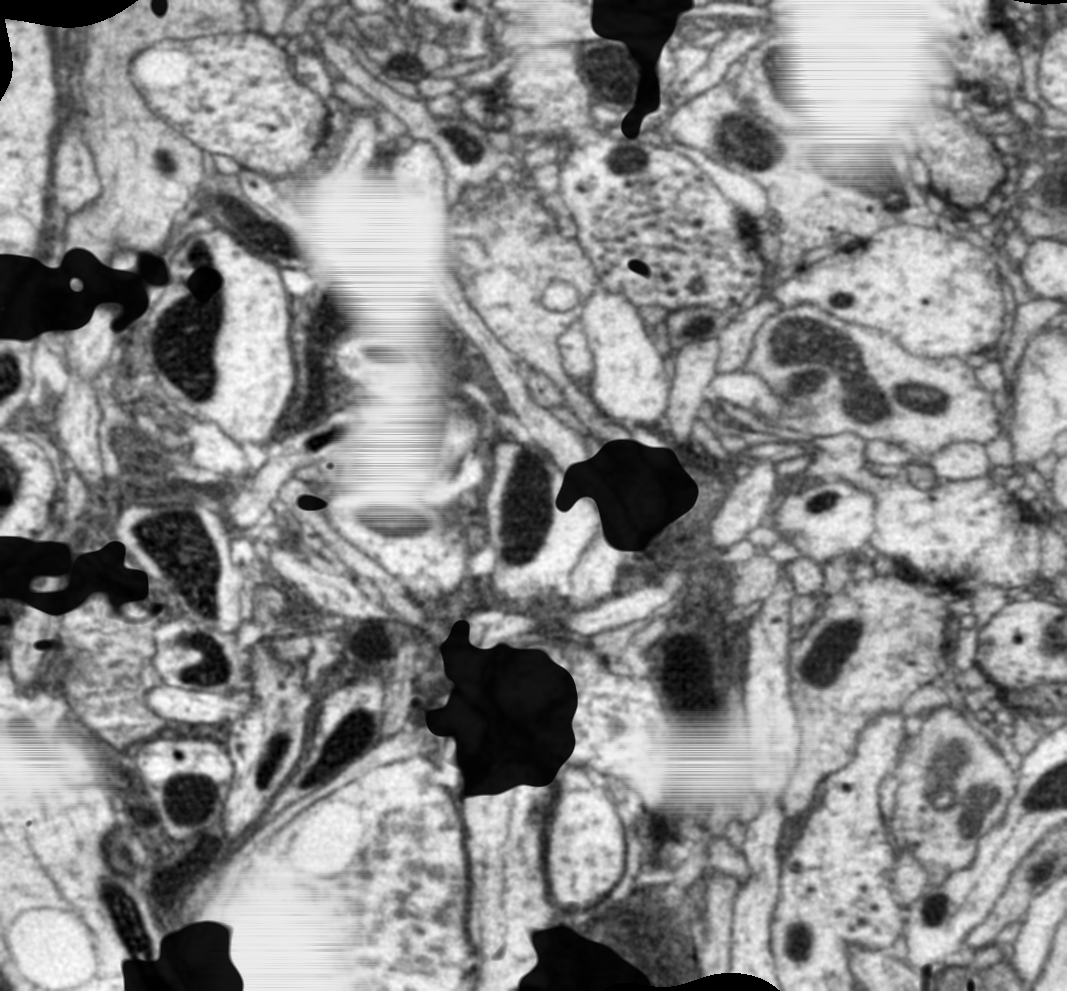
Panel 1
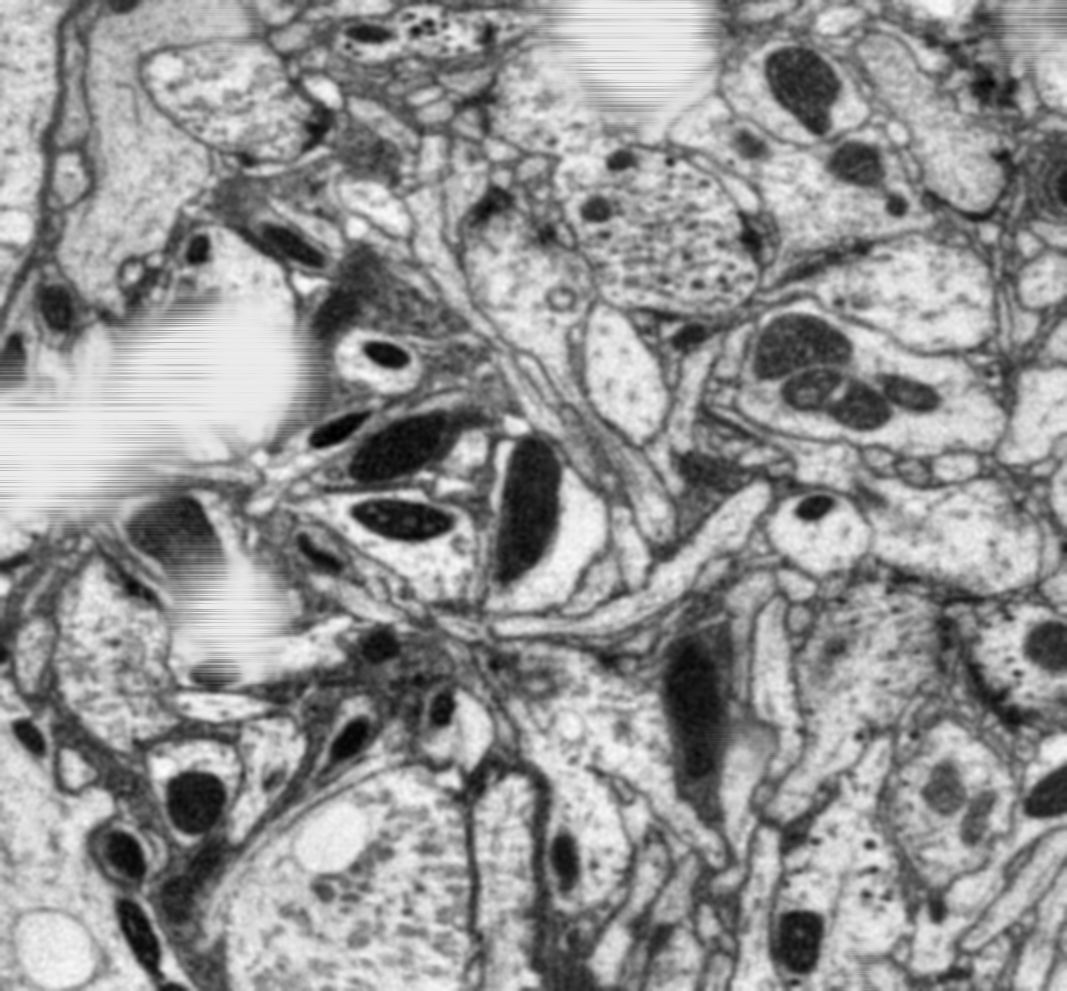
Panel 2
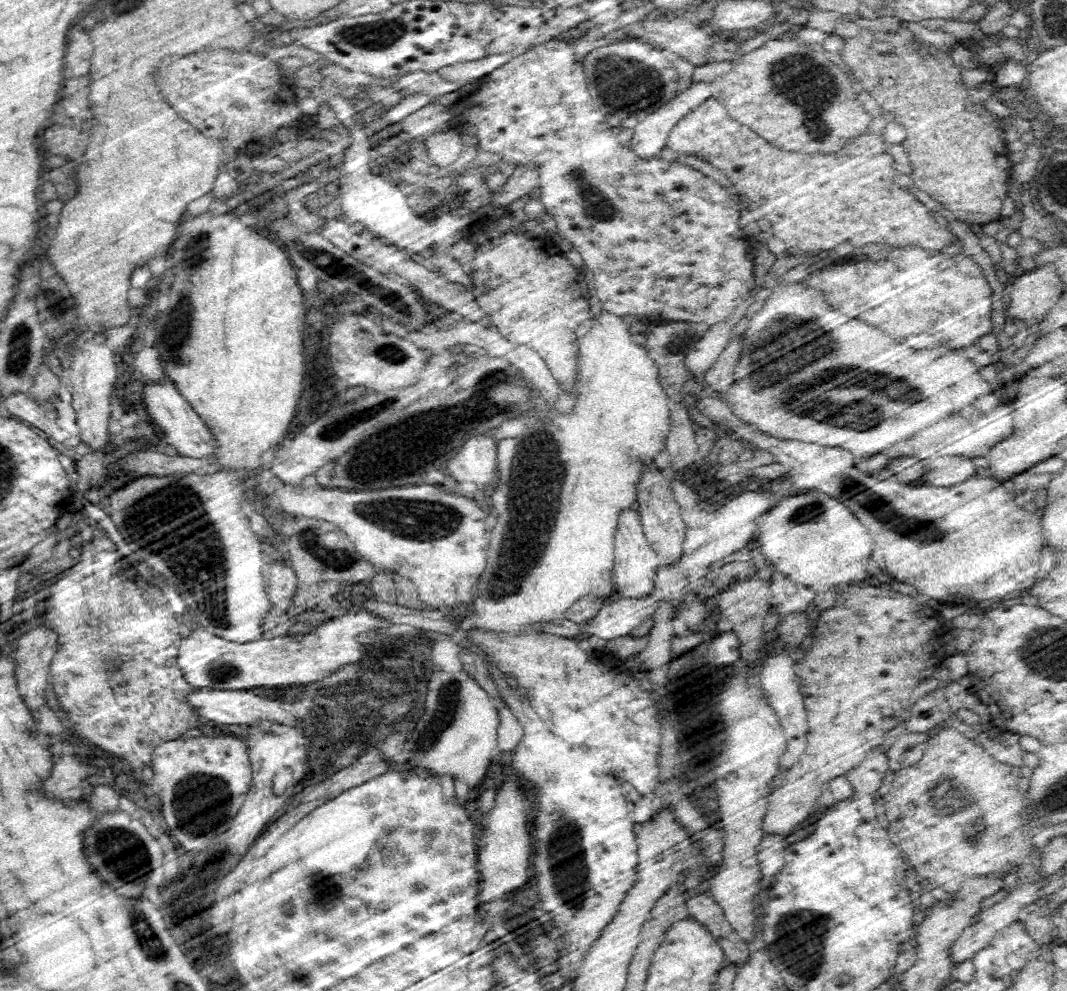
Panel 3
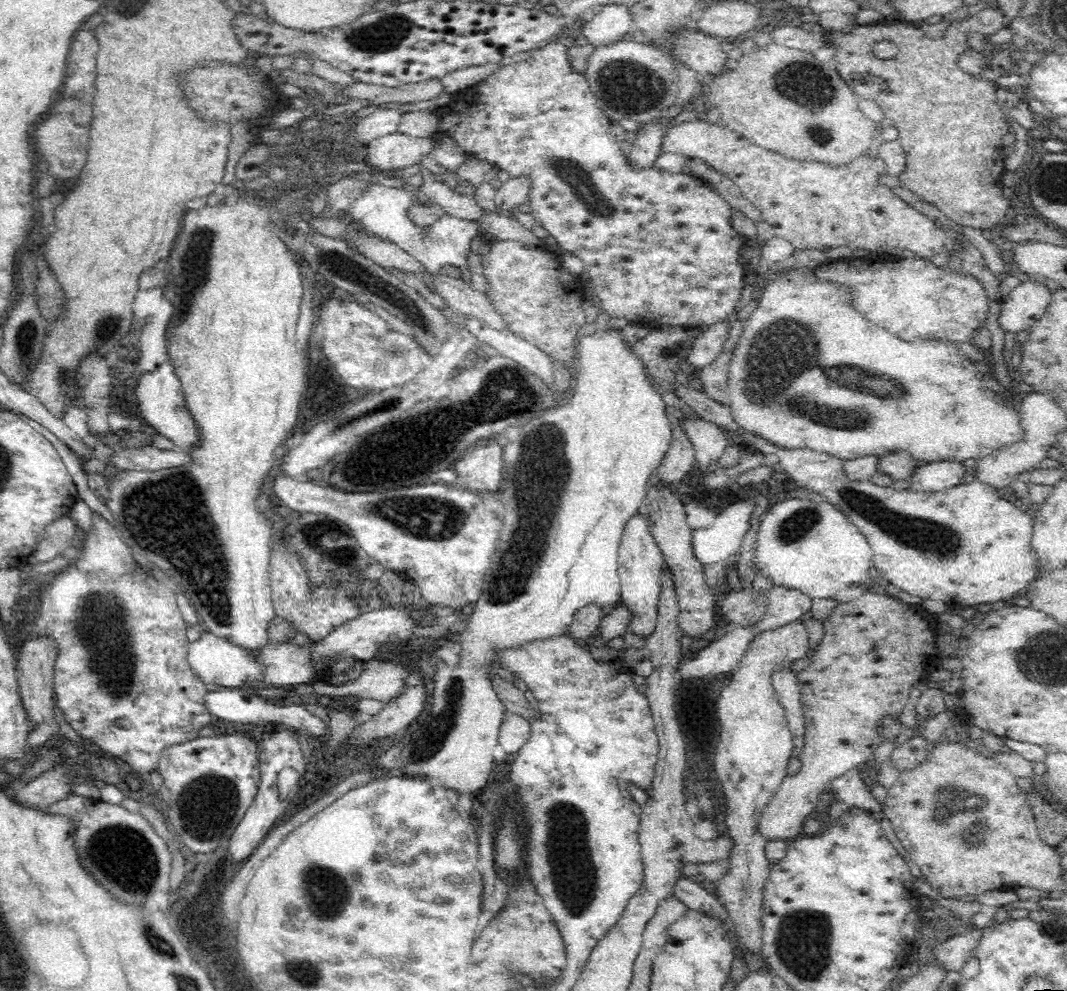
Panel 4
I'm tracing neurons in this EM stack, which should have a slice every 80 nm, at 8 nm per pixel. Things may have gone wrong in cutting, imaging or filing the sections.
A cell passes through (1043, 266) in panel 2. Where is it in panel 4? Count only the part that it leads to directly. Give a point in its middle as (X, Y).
(1030, 300)

